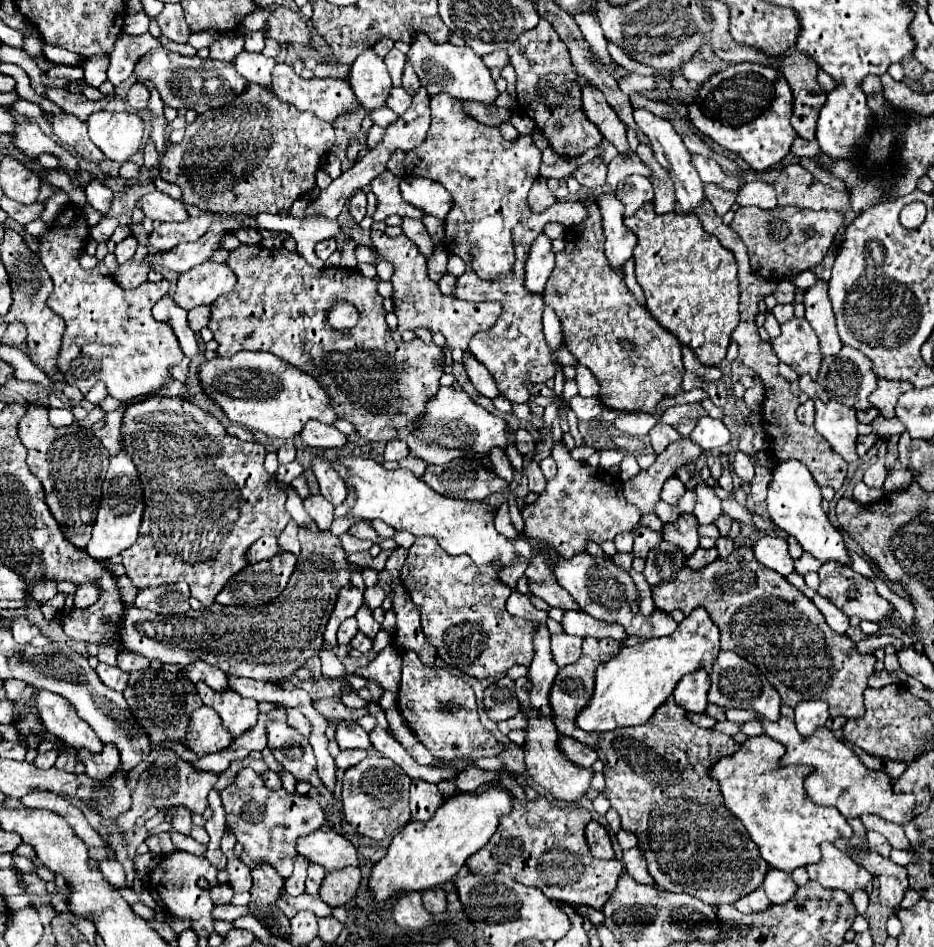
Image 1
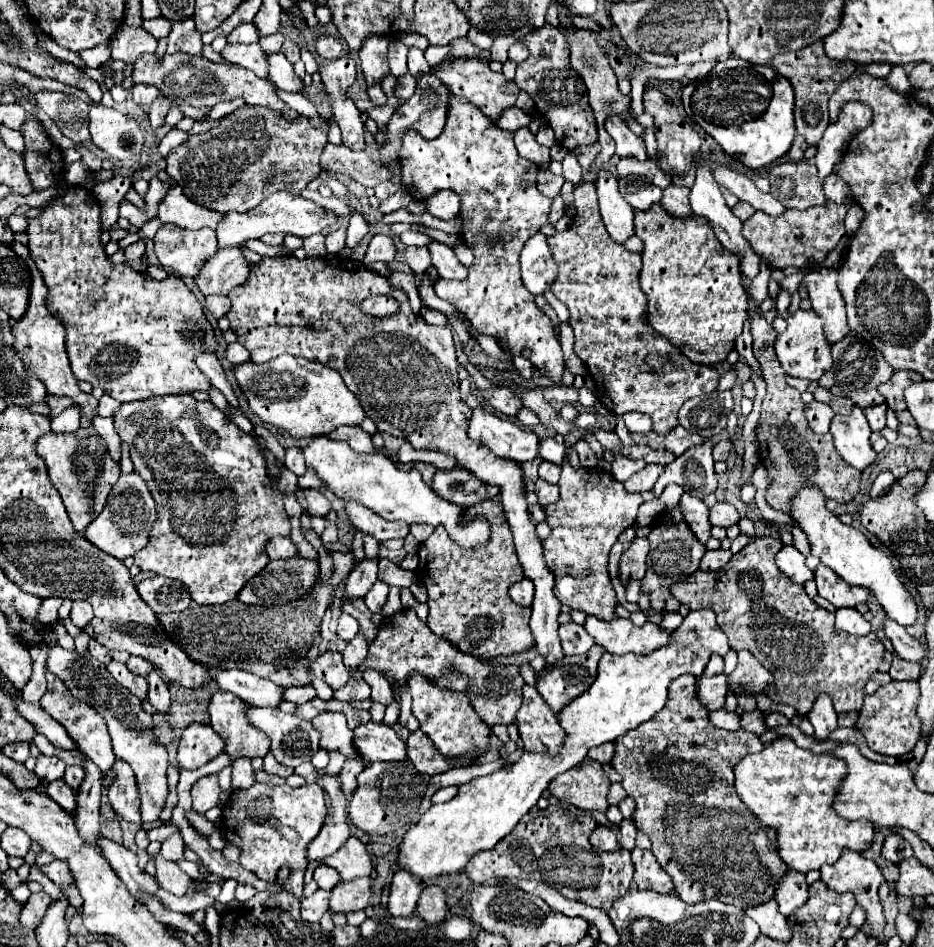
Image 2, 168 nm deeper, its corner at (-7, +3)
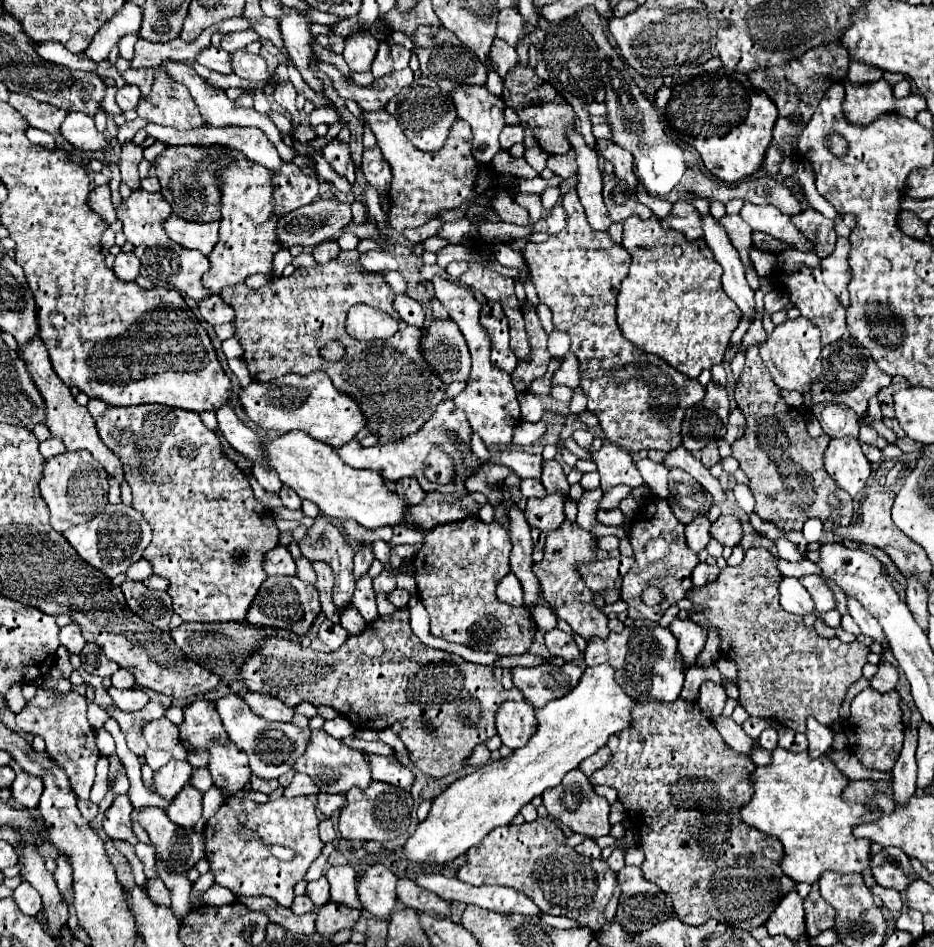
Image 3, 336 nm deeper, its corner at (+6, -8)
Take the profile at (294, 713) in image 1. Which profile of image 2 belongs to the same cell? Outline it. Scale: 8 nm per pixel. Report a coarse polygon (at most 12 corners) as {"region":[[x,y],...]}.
{"region":[[320,713],[312,719],[320,747],[358,759],[354,733],[342,713]]}

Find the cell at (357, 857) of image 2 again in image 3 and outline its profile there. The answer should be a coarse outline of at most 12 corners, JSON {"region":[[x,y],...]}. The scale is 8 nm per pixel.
{"region":[[331,866],[325,876],[333,902],[361,910],[357,872]]}

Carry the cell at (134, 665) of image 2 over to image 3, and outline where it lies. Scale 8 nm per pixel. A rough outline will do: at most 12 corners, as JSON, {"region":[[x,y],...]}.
{"region":[[123,668],[111,676],[113,686],[133,688],[135,678]]}

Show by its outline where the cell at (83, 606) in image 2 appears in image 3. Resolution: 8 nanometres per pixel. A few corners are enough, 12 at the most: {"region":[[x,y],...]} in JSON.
{"region":[[77,622],[63,626],[59,638],[69,652],[85,646]]}

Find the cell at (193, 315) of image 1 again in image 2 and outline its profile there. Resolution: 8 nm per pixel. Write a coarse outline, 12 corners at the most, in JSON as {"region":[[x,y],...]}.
{"region":[[226,295],[206,297],[206,307],[218,319],[228,313]]}

